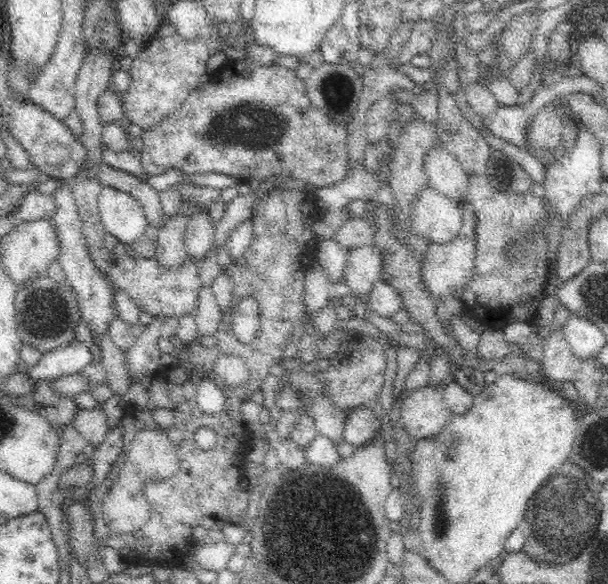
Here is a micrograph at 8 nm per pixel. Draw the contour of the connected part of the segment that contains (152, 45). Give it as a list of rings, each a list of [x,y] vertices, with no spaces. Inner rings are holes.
[[[163,22],[149,44],[132,58],[129,88],[119,96],[123,105],[124,123],[138,124],[144,130],[150,129],[183,105],[189,95],[200,87],[199,80],[206,74],[208,60],[217,57],[221,42],[219,37],[208,41],[183,41],[171,23]]]

